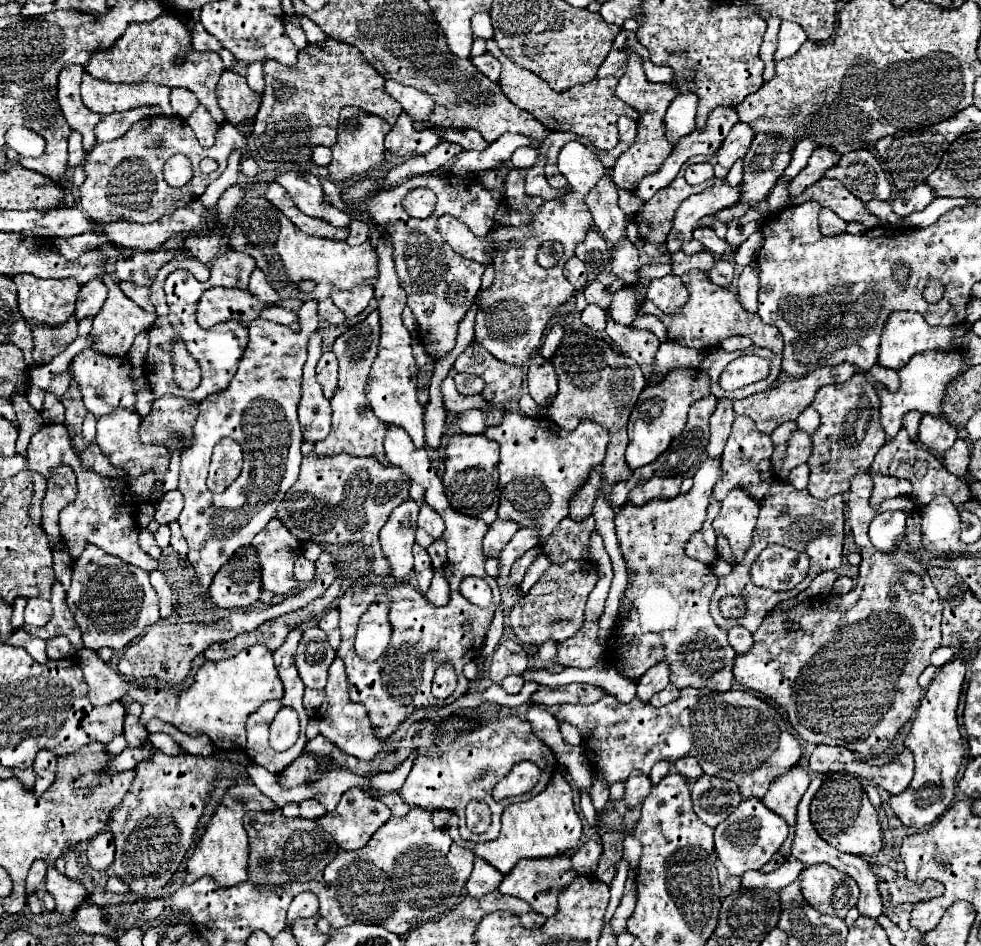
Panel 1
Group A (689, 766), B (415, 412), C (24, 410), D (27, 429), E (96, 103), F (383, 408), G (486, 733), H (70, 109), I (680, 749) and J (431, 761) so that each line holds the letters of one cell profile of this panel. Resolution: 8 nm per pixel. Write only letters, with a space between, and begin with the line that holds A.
A
B F
C D
E
G J
H
I

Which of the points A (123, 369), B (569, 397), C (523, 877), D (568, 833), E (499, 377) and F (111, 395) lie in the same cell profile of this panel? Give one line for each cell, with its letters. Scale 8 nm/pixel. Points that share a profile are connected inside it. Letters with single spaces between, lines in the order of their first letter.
A F
B
C
D
E

